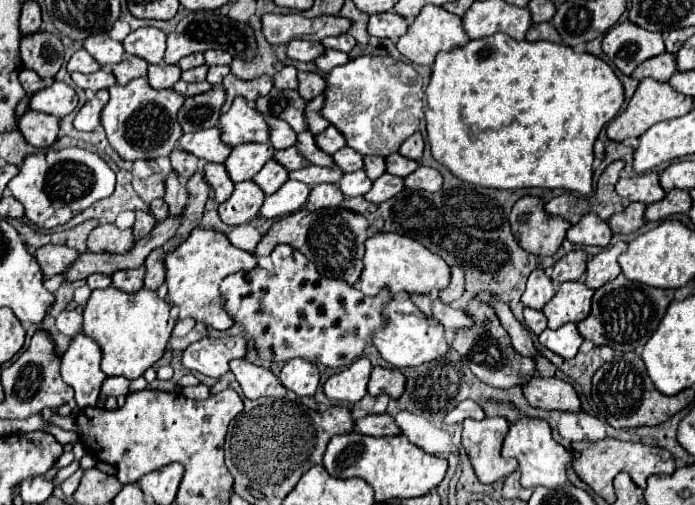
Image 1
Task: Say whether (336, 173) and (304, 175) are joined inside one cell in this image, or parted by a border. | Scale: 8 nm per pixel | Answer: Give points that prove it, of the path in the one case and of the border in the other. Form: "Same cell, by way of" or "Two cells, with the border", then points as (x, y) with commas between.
Same cell, by way of (310, 179)

